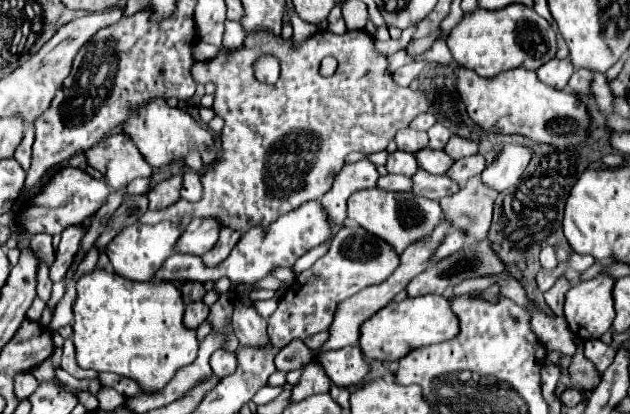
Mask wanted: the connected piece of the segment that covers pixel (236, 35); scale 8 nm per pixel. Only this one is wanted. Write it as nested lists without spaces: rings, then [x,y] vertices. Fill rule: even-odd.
[[[228,19],[225,21],[224,26],[223,45],[226,48],[240,48],[245,38],[249,35],[270,31],[267,28],[258,28],[257,30],[246,32],[240,22]]]

